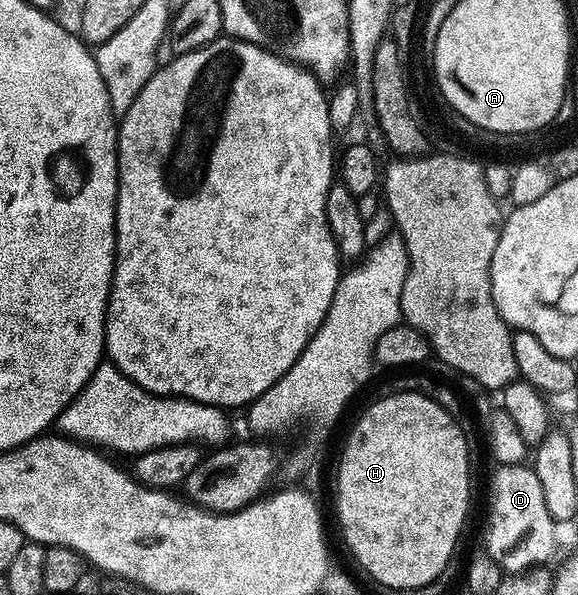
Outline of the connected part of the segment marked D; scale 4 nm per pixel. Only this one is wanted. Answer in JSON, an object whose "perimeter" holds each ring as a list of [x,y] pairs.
{"perimeter":[[[501,464],[491,478],[491,504],[487,518],[486,553],[500,564],[502,571],[519,574],[545,564],[553,554],[553,529],[555,523],[543,500],[539,476],[528,465]]]}

